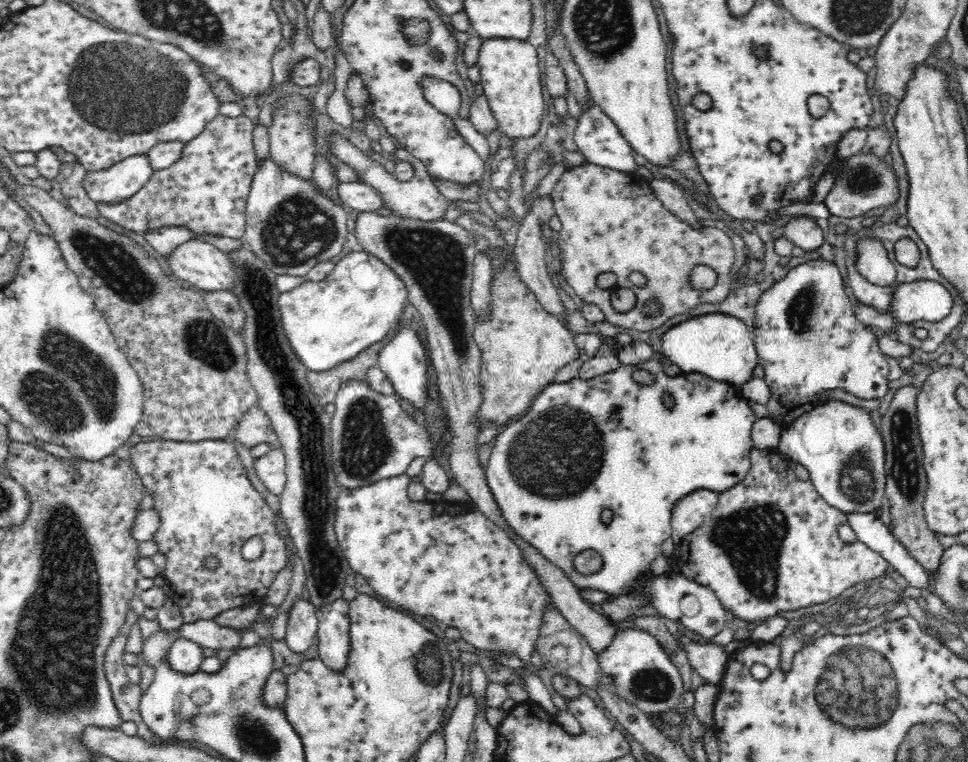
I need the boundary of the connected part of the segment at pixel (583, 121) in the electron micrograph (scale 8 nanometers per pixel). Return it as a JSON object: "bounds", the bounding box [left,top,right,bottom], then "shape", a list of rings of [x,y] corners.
{"bounds":[573,94,639,174],"shape":[[[589,94],[586,97],[588,97],[588,100],[584,104],[580,104],[582,114],[578,118],[573,137],[577,144],[577,150],[586,156],[588,163],[634,174],[639,170],[634,161],[635,150],[614,124],[614,121],[593,101],[593,98]]]}

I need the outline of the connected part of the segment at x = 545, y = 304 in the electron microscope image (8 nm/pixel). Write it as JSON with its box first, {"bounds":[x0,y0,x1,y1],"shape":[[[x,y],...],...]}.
{"bounds":[513,196,565,319],"shape":[[[544,196],[534,200],[530,212],[522,218],[518,232],[518,239],[513,249],[514,256],[516,257],[516,269],[519,273],[521,281],[532,290],[533,294],[537,297],[540,305],[550,314],[553,314],[558,319],[562,318],[565,313],[565,306],[559,298],[558,289],[552,283],[552,279],[548,276],[548,268],[546,267],[546,242],[545,238],[542,239],[542,226],[549,224],[550,218],[556,214],[554,209],[554,199],[552,196]]]}

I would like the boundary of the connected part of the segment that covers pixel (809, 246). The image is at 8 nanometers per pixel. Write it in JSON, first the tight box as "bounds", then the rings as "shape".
{"bounds":[784,216,824,250],"shape":[[[799,216],[791,217],[785,225],[784,235],[802,250],[816,250],[824,244],[824,234],[821,230],[823,223],[813,217]]]}

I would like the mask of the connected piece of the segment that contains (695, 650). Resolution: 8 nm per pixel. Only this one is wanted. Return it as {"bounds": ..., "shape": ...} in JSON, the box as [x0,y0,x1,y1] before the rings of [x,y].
{"bounds":[678,634,729,686],"shape":[[[679,634],[678,644],[681,644],[686,651],[692,669],[706,679],[707,683],[718,686],[729,658],[724,650],[725,647],[710,643],[698,644],[696,640],[682,634]]]}

